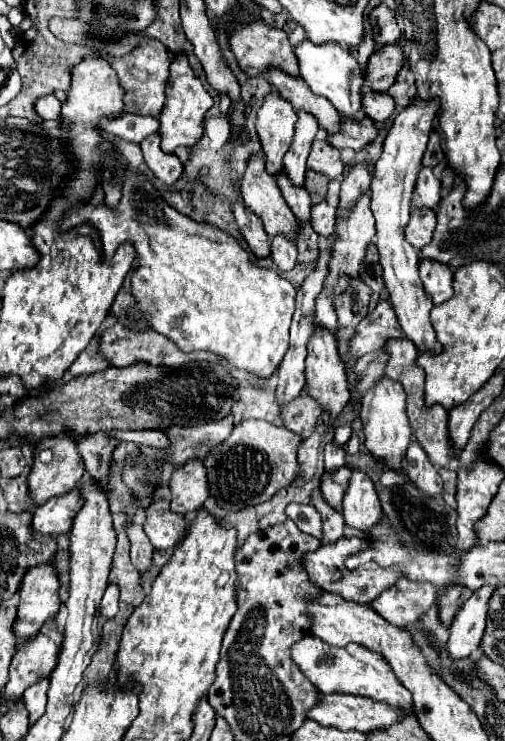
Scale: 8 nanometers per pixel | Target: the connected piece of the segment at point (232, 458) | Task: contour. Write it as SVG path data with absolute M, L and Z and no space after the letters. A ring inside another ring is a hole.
M240 421L234 425L232 435L210 455L204 465L208 469L210 493L226 511L240 511L242 507L254 507L268 501L274 491L290 487L300 475L298 447L302 437L286 427L278 427L266 421Z

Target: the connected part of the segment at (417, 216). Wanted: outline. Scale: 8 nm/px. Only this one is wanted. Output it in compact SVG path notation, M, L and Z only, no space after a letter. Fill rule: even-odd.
M412 211L412 219L406 227L406 239L420 251L430 243L436 229L436 213L434 211Z

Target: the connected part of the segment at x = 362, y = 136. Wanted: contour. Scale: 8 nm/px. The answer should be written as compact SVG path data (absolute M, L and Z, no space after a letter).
M360 115L358 119L344 119L342 135L334 135L334 139L328 137L328 141L336 149L350 147L354 151L360 151L366 145L370 145L378 137L378 133L380 133L380 129L376 127L376 123L370 117Z

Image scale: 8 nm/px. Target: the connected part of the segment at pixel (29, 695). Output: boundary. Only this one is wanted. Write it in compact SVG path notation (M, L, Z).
M48 677L42 679L42 683L36 683L34 687L30 687L30 691L26 691L22 703L28 711L28 719L30 725L34 725L46 711L46 691L48 691Z

